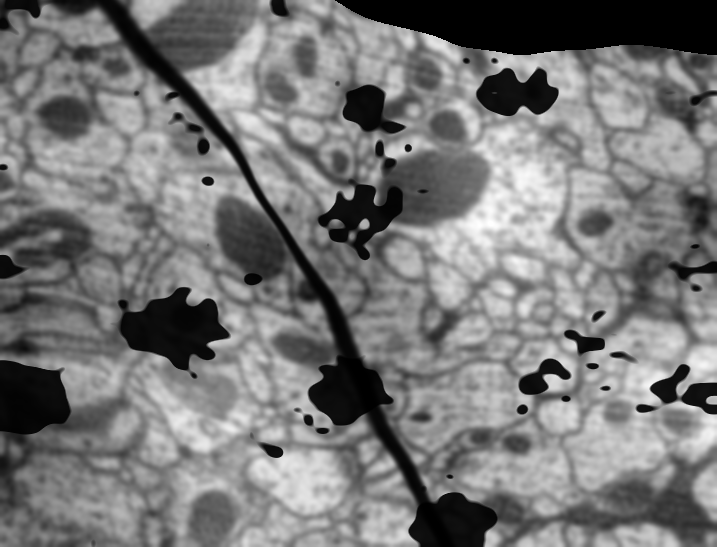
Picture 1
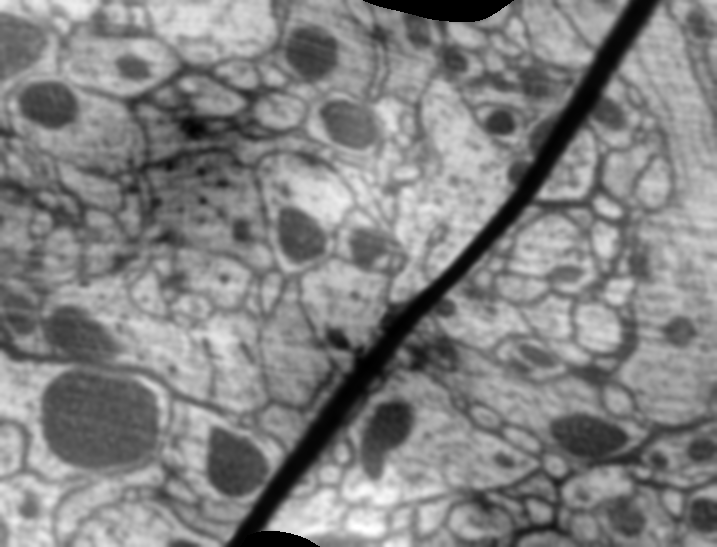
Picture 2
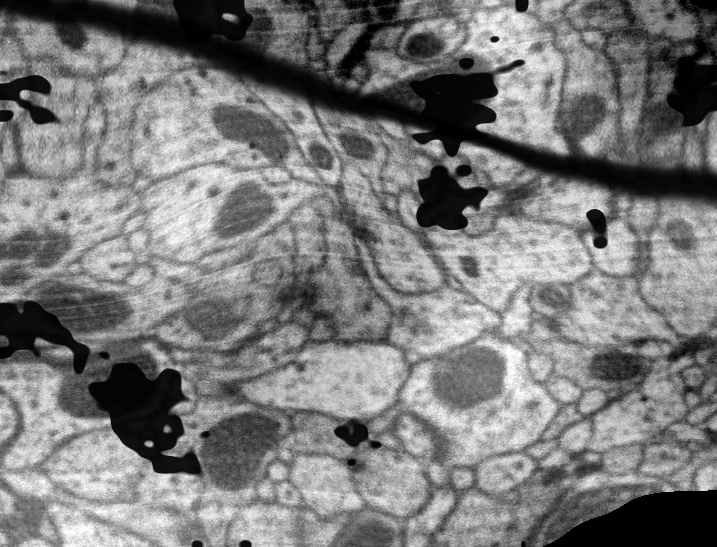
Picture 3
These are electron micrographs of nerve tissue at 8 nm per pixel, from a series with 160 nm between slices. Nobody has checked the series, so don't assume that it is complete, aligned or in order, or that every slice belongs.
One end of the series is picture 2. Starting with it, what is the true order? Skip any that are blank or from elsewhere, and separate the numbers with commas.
2, 3, 1

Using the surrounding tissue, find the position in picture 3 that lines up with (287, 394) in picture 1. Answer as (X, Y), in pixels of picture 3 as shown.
(322, 276)

